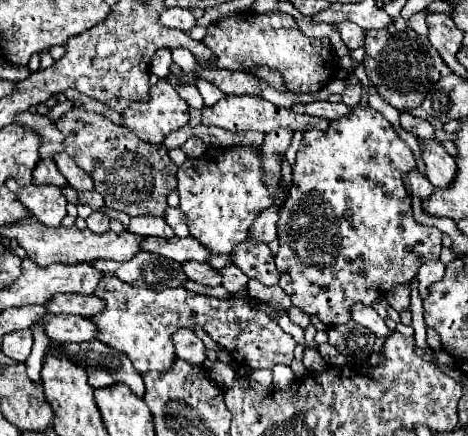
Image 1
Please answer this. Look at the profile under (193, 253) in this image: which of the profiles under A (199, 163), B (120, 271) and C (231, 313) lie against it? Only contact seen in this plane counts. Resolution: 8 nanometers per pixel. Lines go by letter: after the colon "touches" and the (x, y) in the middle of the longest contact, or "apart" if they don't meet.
A: touches (200, 243)
B: touches (163, 256)
C: apart

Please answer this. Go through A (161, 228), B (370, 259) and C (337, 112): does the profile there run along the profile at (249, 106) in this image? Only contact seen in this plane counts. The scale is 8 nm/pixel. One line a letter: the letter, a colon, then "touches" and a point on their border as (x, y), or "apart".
A: apart
B: touches (319, 129)
C: touches (310, 114)

